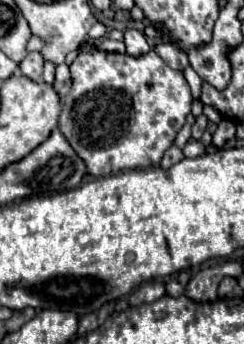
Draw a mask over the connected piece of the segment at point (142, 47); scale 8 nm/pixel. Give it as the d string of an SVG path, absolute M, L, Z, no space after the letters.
M125 28L123 34L125 34L127 54L131 54L131 56L141 56L141 54L145 54L145 52L151 50L149 44L147 44L147 40L145 40L145 34L143 34L143 32L139 32L139 30L135 30L135 28Z

